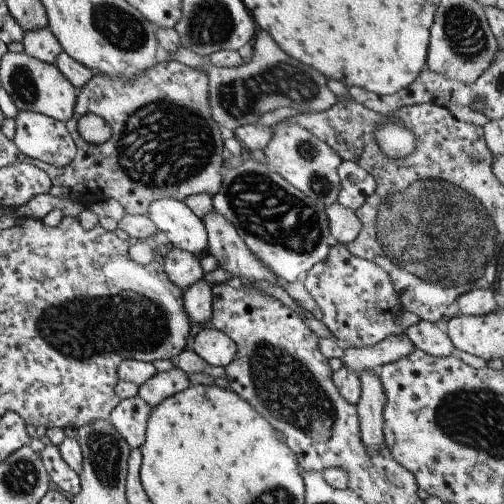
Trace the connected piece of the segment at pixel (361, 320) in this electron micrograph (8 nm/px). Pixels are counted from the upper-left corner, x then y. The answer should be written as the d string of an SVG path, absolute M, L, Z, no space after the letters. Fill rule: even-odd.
M337 243L329 248L324 262L315 264L306 273L304 284L322 311L321 321L334 333L336 340L344 349L348 346L371 347L377 342L383 341L387 336L405 332L395 318L406 310L400 304L387 272L369 260L354 256L342 243Z

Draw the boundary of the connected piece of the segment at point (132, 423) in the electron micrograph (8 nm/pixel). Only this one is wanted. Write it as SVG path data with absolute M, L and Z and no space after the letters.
M138 394L122 399L111 412L110 421L132 449L140 449L145 441L147 420L151 408Z

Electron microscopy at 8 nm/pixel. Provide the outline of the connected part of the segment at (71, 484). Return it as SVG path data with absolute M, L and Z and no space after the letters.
M51 443L50 445L46 445L38 454L42 457L52 482L54 482L60 490L74 495L77 495L81 491L79 474L75 473L74 470L68 466L68 463L62 458L58 446Z

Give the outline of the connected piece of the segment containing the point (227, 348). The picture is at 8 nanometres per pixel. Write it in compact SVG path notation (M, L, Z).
M203 329L194 338L194 351L210 366L230 364L237 353L237 346L225 332L220 329Z

